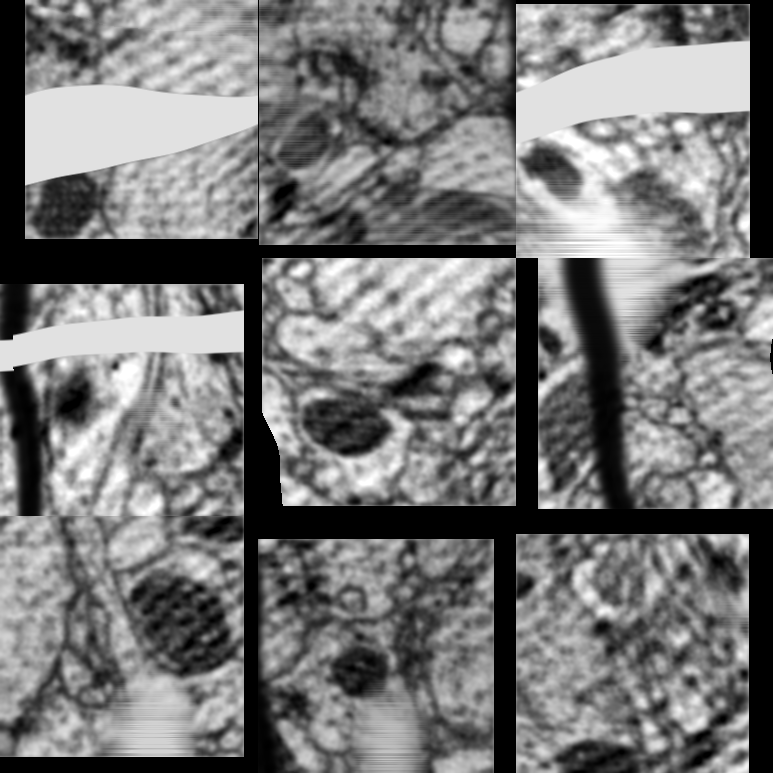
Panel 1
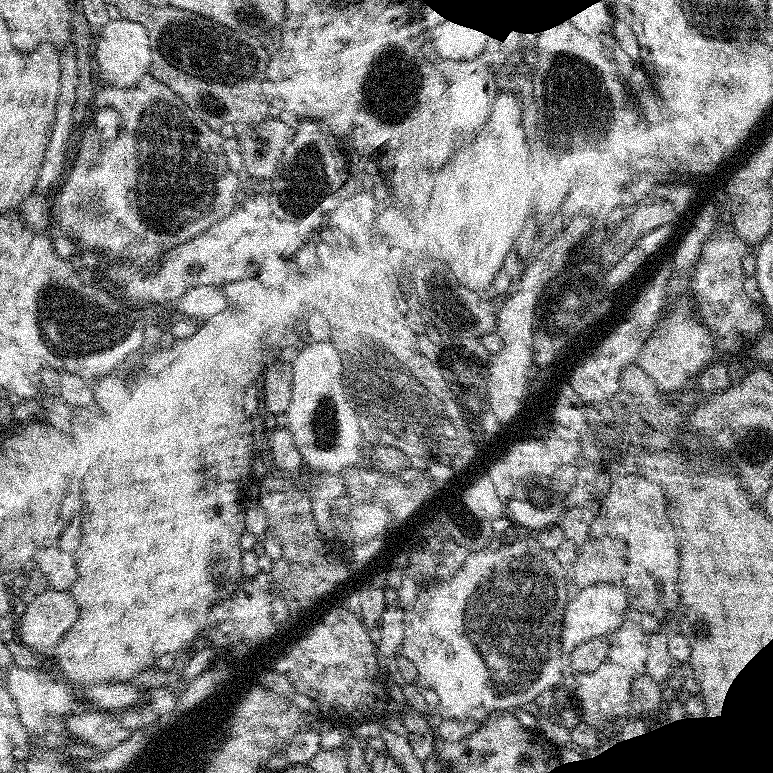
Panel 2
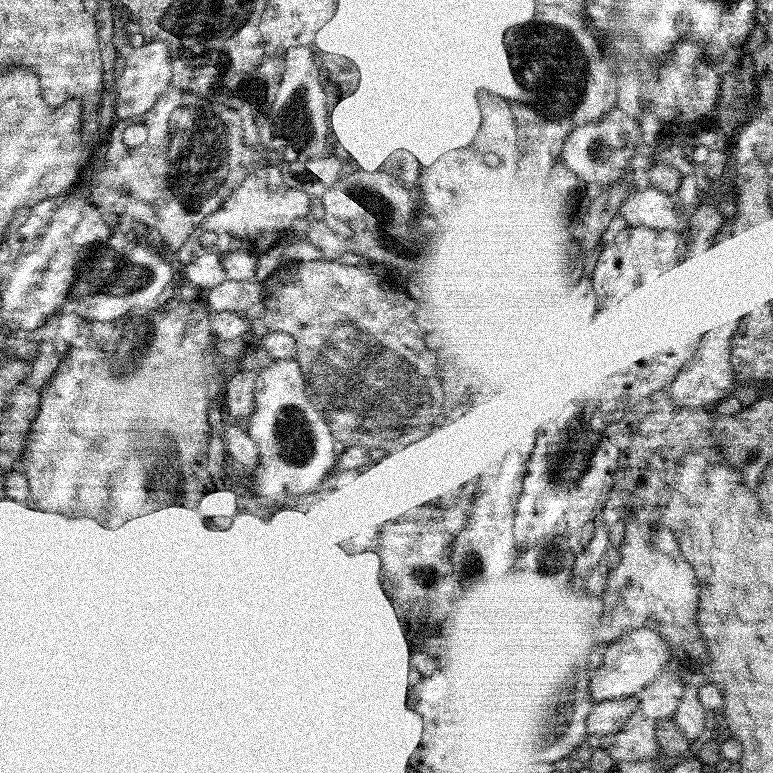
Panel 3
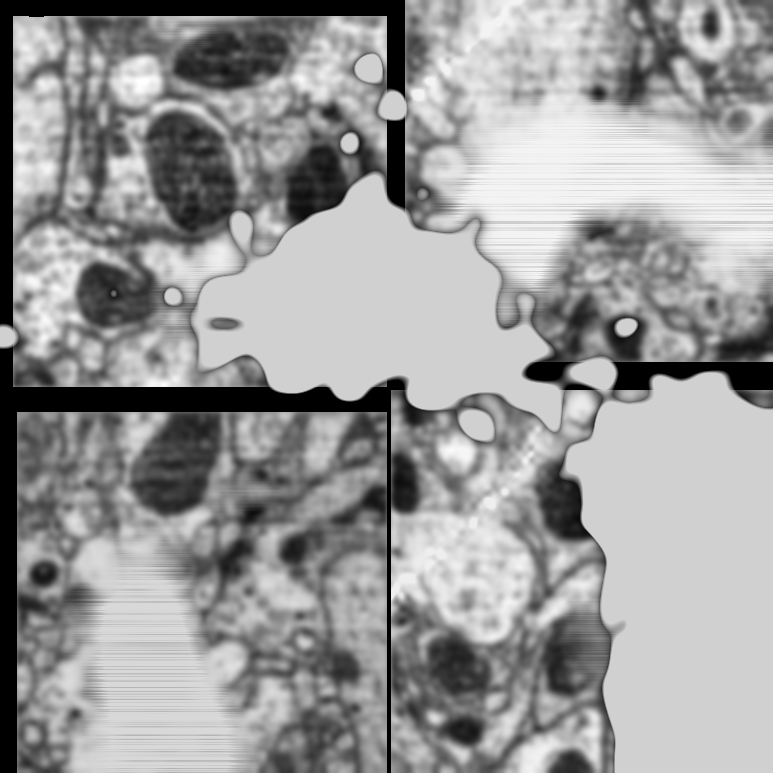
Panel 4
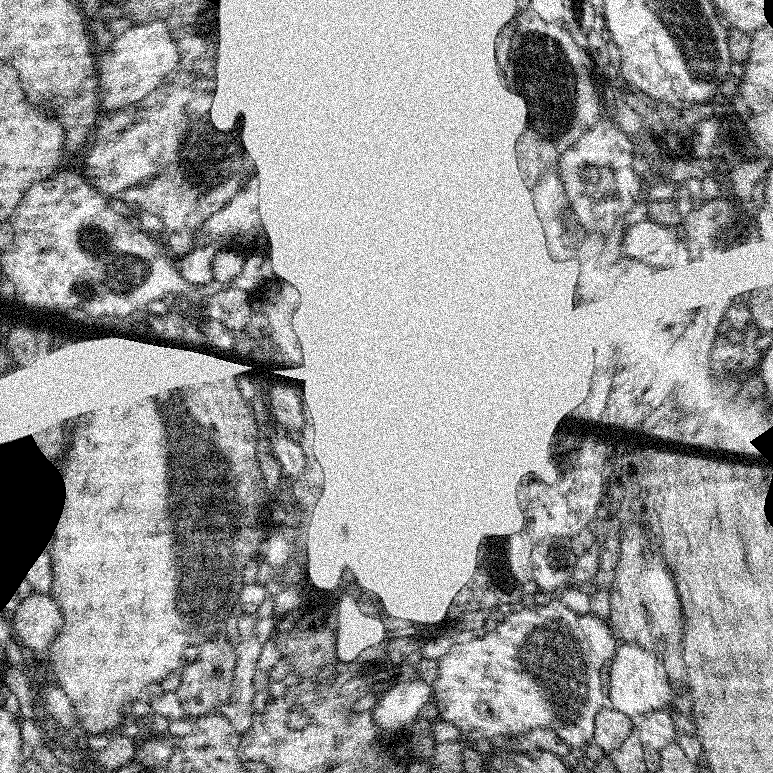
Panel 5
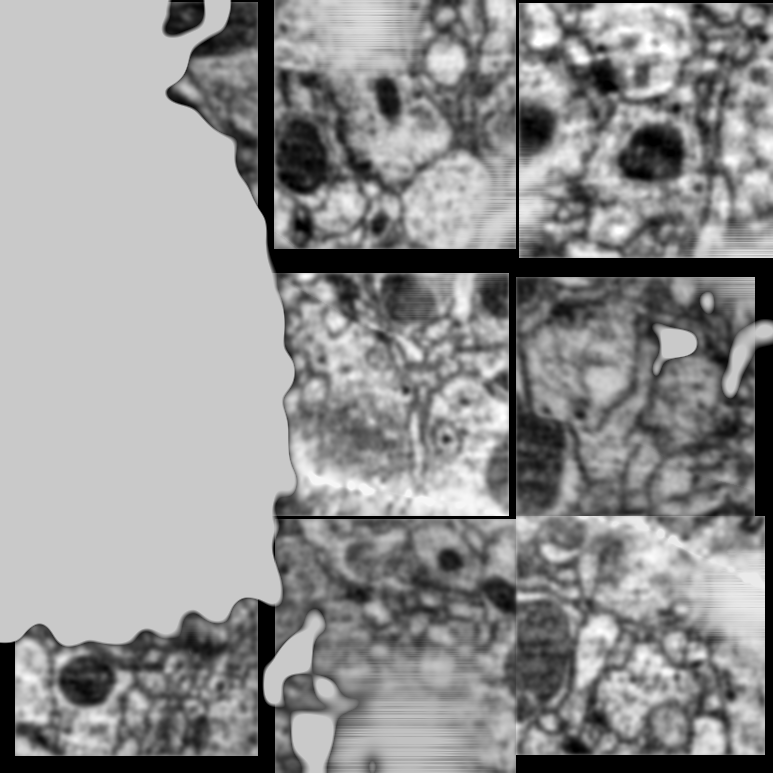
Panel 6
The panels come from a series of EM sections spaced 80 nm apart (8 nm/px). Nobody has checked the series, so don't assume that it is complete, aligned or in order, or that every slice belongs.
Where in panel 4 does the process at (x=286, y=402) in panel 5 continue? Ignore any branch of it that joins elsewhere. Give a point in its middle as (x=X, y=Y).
(x=662, y=3)

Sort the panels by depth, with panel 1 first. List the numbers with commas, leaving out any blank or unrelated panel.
1, 6, 4, 2, 3, 5

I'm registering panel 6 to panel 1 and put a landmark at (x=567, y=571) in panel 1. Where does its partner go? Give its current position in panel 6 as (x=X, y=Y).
(x=322, y=550)

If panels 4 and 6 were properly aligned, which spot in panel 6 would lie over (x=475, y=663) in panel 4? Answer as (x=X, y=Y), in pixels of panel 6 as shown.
(x=418, y=291)

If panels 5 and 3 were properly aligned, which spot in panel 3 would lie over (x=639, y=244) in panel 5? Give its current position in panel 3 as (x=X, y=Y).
(x=646, y=209)

